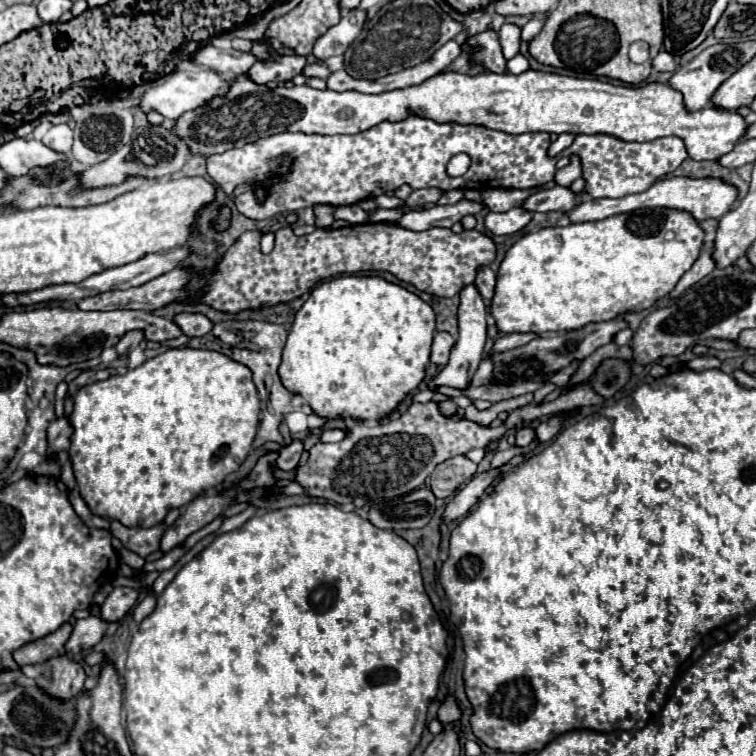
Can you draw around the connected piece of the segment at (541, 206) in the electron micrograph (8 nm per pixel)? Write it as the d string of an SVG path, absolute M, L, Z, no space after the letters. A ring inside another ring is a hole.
M553 186L549 190L539 190L531 194L521 206L529 212L549 212L549 210L571 212L571 208L579 202L581 194L573 194L569 188L563 186Z

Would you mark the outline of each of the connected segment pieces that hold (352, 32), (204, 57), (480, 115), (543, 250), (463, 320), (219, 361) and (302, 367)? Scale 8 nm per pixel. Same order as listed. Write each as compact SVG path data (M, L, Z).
M351 10L351 12L343 12L341 22L335 24L333 28L329 28L315 44L313 48L313 56L317 60L327 60L331 56L337 54L345 54L345 50L351 46L351 42L355 40L355 36L361 32L365 22L365 14L359 10Z
M205 44L199 52L195 52L195 56L191 56L191 62L205 64L215 72L219 72L221 76L237 78L245 74L257 62L257 58L251 52L239 52L233 48L221 50L221 48L215 48L213 44Z
M525 70L521 74L495 74L483 72L477 76L457 74L457 72L441 72L433 78L409 86L403 90L383 92L383 94L361 94L361 92L335 92L335 90L315 90L309 84L285 88L279 86L275 90L267 86L259 86L249 78L237 78L231 84L231 92L225 98L215 98L207 108L197 108L195 112L187 112L177 120L175 132L191 144L191 152L199 156L209 156L217 152L225 152L235 146L243 146L255 142L259 138L267 138L279 132L305 132L305 134L359 134L375 128L381 122L401 122L409 116L419 116L433 120L437 124L461 124L461 126L485 126L491 130L501 130L507 134L525 134L525 132L573 132L573 134L611 134L625 142L647 142L661 136L677 136L685 140L687 152L693 160L717 160L723 154L731 152L737 140L743 136L747 122L737 114L721 108L703 108L699 112L687 112L683 108L683 98L669 84L645 84L645 86L615 86L611 82L587 80L587 78L571 78L543 70Z
M659 208L659 210L653 210L649 214L637 210L637 212L629 212L629 214L609 216L605 220L597 220L597 222L581 222L581 224L569 224L569 226L535 230L531 234L525 234L505 254L505 260L501 262L501 268L497 272L497 286L495 286L495 296L491 300L491 314L497 320L497 328L501 332L505 332L505 334L511 334L511 332L537 332L537 334L545 334L545 332L569 332L569 330L575 330L575 328L583 328L583 326L587 326L591 322L613 320L617 316L625 314L625 312L641 312L645 308L651 308L657 300L665 298L675 288L679 278L699 258L701 248L703 248L703 240L705 240L705 232L703 232L699 222L689 212L685 212L685 210L669 210L669 208Z
M467 284L461 292L461 306L459 306L459 340L451 350L451 358L445 368L435 376L433 384L443 384L443 386L453 386L453 388L467 388L481 358L483 358L483 346L485 346L485 328L487 328L487 308L483 298L479 296L479 290L475 284Z
M173 348L167 350L155 358L149 358L147 362L143 362L141 366L129 370L123 376L111 376L103 382L95 382L89 384L85 388L81 388L75 398L73 398L73 414L69 416L69 424L73 428L71 434L71 448L69 448L69 456L71 456L71 464L73 464L73 472L75 472L75 480L79 486L79 492L85 500L85 504L89 506L89 510L95 516L101 518L109 518L109 520L119 520L121 524L135 528L137 524L141 528L151 528L163 522L163 518L167 516L167 510L173 508L181 508L187 506L189 502L193 502L199 494L219 488L223 484L223 480L233 474L235 470L239 470L241 462L249 456L251 452L251 444L253 438L257 434L257 424L259 424L259 412L261 412L261 402L257 396L257 388L251 380L251 370L219 352L213 350L193 350L193 348Z
M341 276L341 278L333 278L323 282L321 286L317 286L307 302L299 308L299 312L295 314L295 322L291 326L291 332L287 336L287 344L283 348L283 360L279 366L279 378L283 382L283 386L291 392L291 394L299 394L313 410L313 414L331 420L331 418L343 418L343 420L359 420L359 422L367 422L367 420L383 420L387 418L391 412L397 410L397 406L423 382L425 378L425 370L429 364L429 354L431 354L431 340L433 340L433 332L435 332L435 312L431 310L431 306L427 302L423 302L417 294L405 290L399 284L391 284L385 282L379 276Z

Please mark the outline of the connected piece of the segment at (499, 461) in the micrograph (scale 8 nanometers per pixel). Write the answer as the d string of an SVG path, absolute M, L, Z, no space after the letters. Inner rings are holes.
M503 436L499 440L499 446L494 453L491 466L493 466L493 468L500 467L509 462L516 455L528 455L530 452L534 451L538 445L539 442L535 439L530 445L524 448L511 446Z

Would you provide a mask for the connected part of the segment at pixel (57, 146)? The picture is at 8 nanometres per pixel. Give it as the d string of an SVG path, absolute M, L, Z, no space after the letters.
M59 124L59 126L51 126L47 130L47 134L43 136L43 144L53 148L55 152L63 152L69 154L71 146L73 146L73 132L67 124Z

